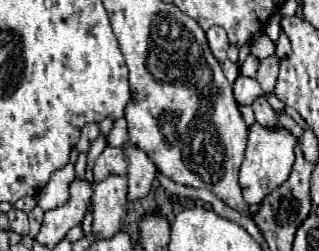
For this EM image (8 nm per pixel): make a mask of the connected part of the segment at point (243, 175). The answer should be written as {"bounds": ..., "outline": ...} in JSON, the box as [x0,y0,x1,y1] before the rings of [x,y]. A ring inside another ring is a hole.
{"bounds":[239,124,295,204],"outline":[[[259,124],[251,126],[247,150],[245,150],[245,160],[239,170],[239,184],[241,184],[243,198],[247,204],[259,204],[275,186],[281,186],[289,178],[289,172],[291,172],[291,166],[295,160],[293,144],[295,144],[295,138],[285,128],[267,130]],[[263,180],[267,180],[267,184]]]}

